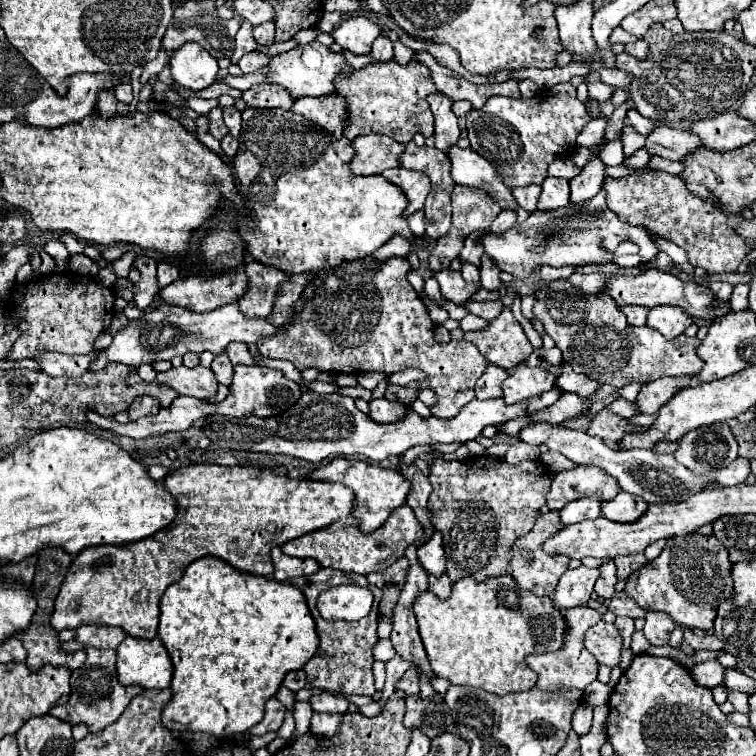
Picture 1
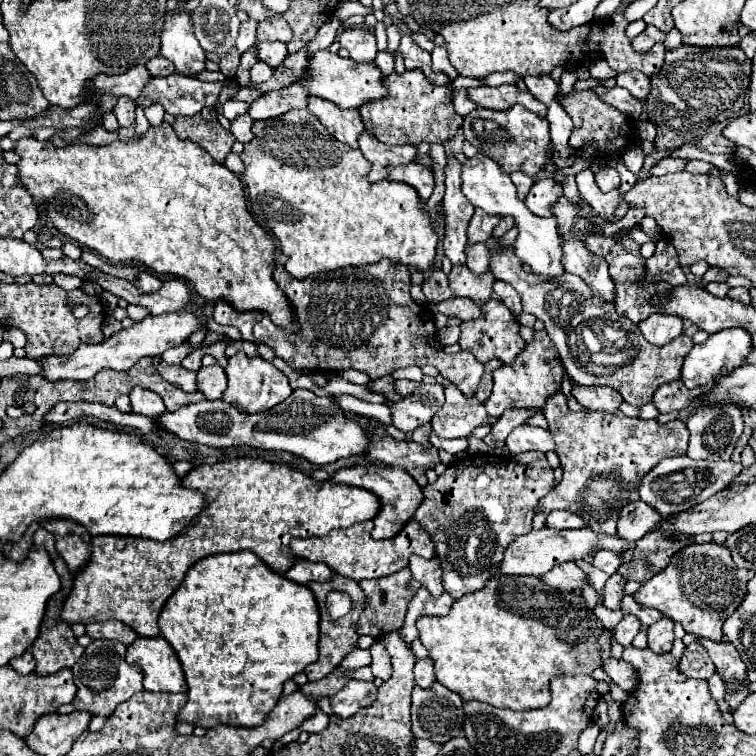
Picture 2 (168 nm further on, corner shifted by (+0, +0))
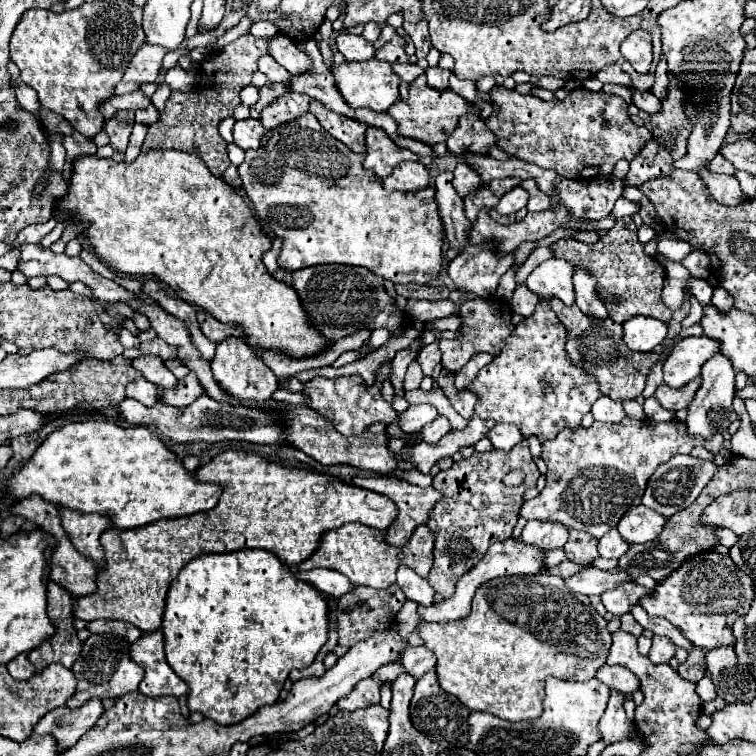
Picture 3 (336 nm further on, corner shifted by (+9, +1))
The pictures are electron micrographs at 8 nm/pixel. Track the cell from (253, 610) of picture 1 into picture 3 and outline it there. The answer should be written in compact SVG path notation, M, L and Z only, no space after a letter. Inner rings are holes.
M238 550L238 552L226 552L226 554L202 554L194 560L190 560L180 570L178 578L170 584L170 590L168 590L168 596L166 596L166 608L164 608L164 616L162 616L162 632L156 630L156 632L150 632L150 634L142 634L130 646L130 658L140 668L144 668L144 672L146 672L144 680L140 684L140 692L146 694L146 696L152 696L152 698L160 698L160 696L168 696L168 694L182 696L182 694L188 692L188 710L190 710L190 714L200 712L200 714L204 714L204 718L210 718L210 720L214 720L218 724L226 724L226 726L246 720L258 708L262 708L266 704L274 704L278 700L278 694L280 694L280 690L284 686L284 680L288 678L290 670L310 666L314 662L318 650L324 646L326 632L328 632L328 610L326 610L326 600L324 600L326 596L322 592L318 592L314 586L310 586L310 584L306 584L306 582L302 582L302 580L298 580L290 574L292 574L290 568L266 550Z

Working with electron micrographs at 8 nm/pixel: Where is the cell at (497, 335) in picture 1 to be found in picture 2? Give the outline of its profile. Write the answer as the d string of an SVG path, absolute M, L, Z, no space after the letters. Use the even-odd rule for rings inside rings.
M499 299L485 301L481 305L481 313L483 313L483 317L471 319L471 321L463 321L459 325L461 327L461 337L459 337L461 351L469 351L481 363L487 363L489 359L499 359L503 363L515 361L517 353L525 347L525 341L519 335L519 329L521 329L519 321L511 315L511 311Z

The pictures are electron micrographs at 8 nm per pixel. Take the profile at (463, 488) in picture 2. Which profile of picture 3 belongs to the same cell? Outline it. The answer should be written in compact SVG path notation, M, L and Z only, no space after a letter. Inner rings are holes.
M526 440L516 444L508 454L500 449L474 452L470 458L462 458L454 462L452 468L440 470L434 476L432 488L442 492L442 500L438 500L438 506L430 510L430 520L426 524L436 536L434 564L428 574L428 582L440 596L450 598L458 578L470 572L478 560L482 560L490 544L512 536L520 506L524 502L524 492L536 486L536 480L538 468L530 456ZM512 470L524 472L526 478L520 486L506 486L502 482L502 478Z

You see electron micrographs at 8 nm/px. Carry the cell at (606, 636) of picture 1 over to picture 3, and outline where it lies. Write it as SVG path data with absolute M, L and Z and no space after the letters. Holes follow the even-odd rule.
M604 664L596 672L596 678L600 682L604 682L608 688L618 690L622 694L632 694L640 686L638 678L628 668L622 668L622 666L608 666L608 664Z

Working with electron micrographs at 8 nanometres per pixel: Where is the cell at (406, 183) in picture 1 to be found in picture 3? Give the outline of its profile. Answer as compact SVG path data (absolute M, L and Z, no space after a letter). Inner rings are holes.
M402 162L398 164L388 178L384 178L386 190L416 192L430 184L428 168L422 162Z

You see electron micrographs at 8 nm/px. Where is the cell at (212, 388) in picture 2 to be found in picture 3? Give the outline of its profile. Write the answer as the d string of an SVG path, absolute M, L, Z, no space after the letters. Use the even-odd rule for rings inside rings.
M194 372L186 374L184 378L178 380L176 388L170 388L170 390L164 390L160 402L164 404L170 404L170 406L178 406L178 408L184 408L184 406L190 406L198 396L204 394L204 388L198 380L198 376L194 376Z

